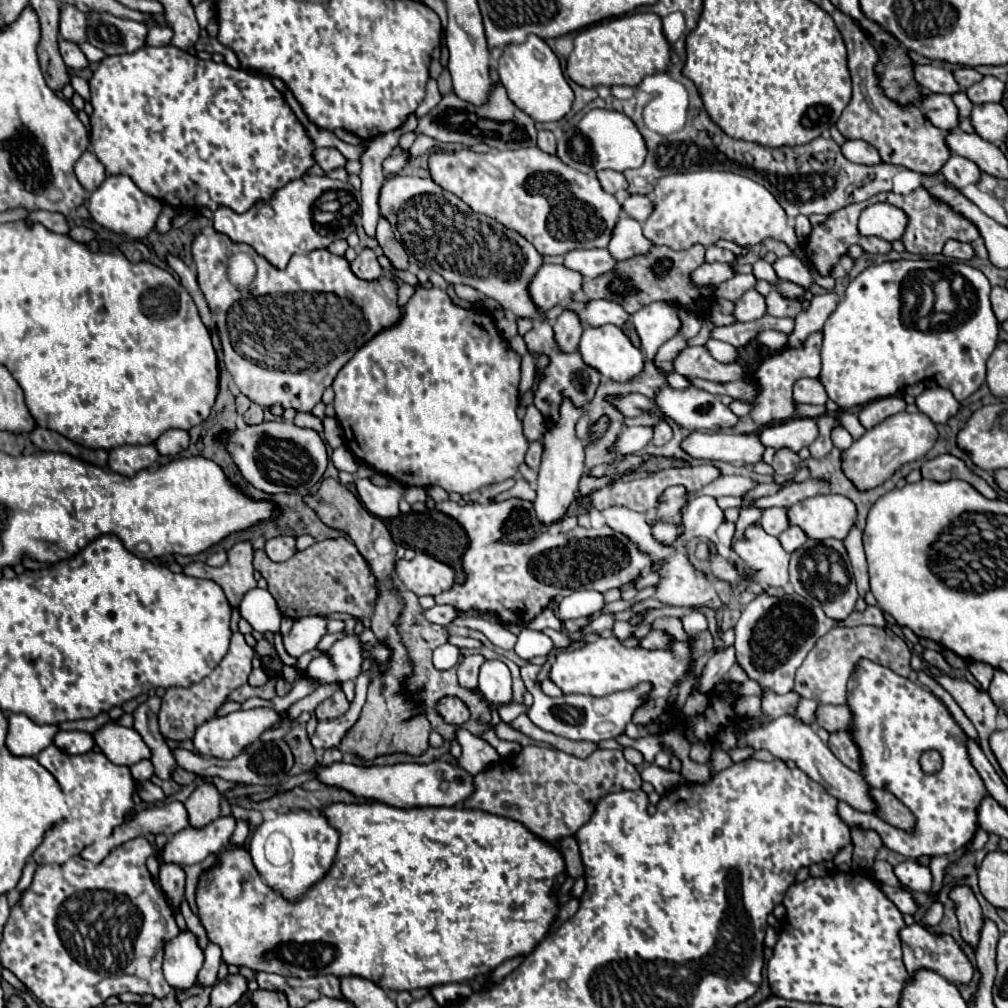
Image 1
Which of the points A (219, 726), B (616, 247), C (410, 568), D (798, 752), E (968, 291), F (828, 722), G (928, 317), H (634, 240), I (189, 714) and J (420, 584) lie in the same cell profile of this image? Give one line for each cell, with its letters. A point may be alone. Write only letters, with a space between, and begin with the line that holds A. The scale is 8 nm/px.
A
B H
C J
D
E G
F
I

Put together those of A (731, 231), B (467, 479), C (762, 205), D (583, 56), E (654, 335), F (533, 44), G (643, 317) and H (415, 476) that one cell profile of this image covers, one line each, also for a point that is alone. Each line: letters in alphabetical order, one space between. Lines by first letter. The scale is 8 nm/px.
A C
B H
D
E G
F

